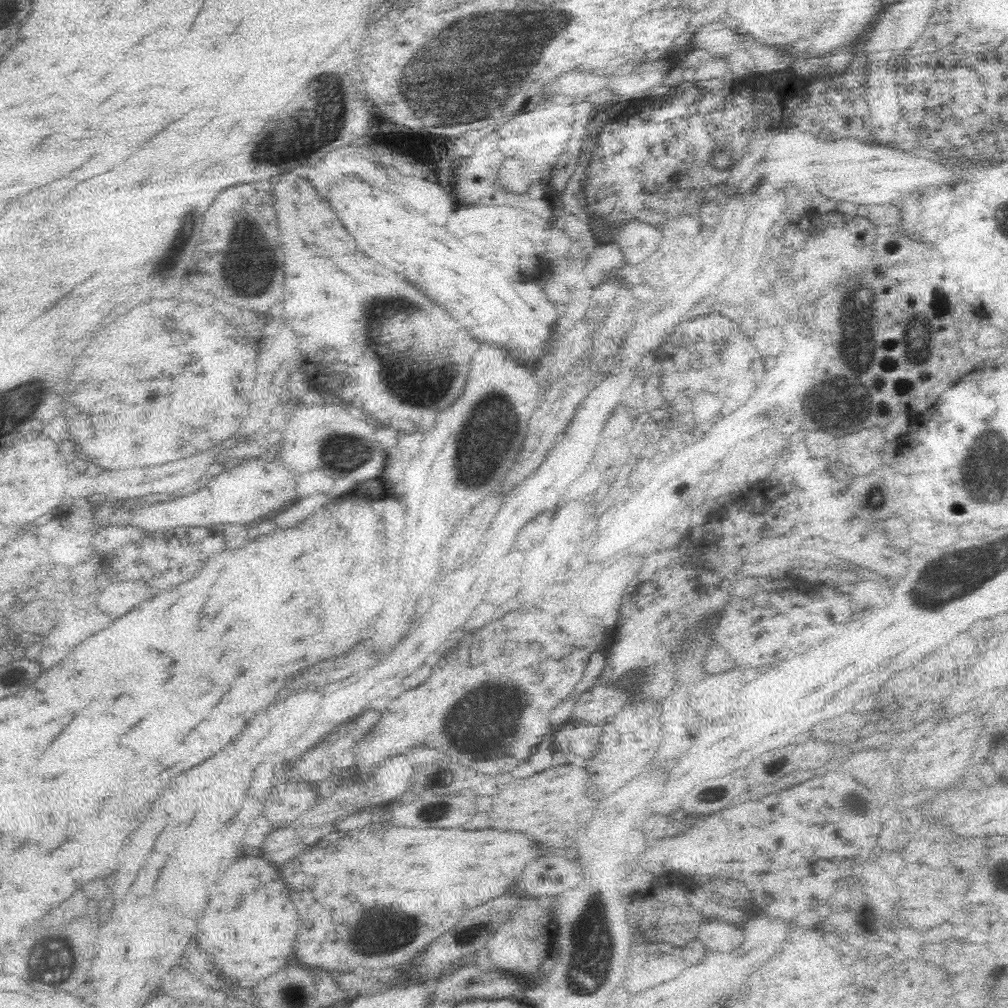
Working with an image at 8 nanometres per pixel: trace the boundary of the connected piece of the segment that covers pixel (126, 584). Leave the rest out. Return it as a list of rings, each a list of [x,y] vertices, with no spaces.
[[[129,580],[114,582],[98,598],[98,608],[110,616],[124,616],[136,604],[154,596],[154,590],[148,584],[134,584]]]

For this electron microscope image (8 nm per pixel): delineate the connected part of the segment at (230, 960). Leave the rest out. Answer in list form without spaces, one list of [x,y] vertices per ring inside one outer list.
[[[242,856],[222,874],[206,906],[206,916],[202,916],[197,922],[195,934],[198,936],[194,936],[198,938],[200,947],[211,957],[211,961],[216,965],[222,977],[230,980],[235,988],[251,991],[256,984],[294,962],[299,920],[299,910],[294,900],[290,900],[291,894],[286,884],[280,879],[279,863],[278,870],[272,870],[276,867],[272,865],[272,861],[264,861],[260,866],[254,866],[252,862],[254,862],[252,856]]]

